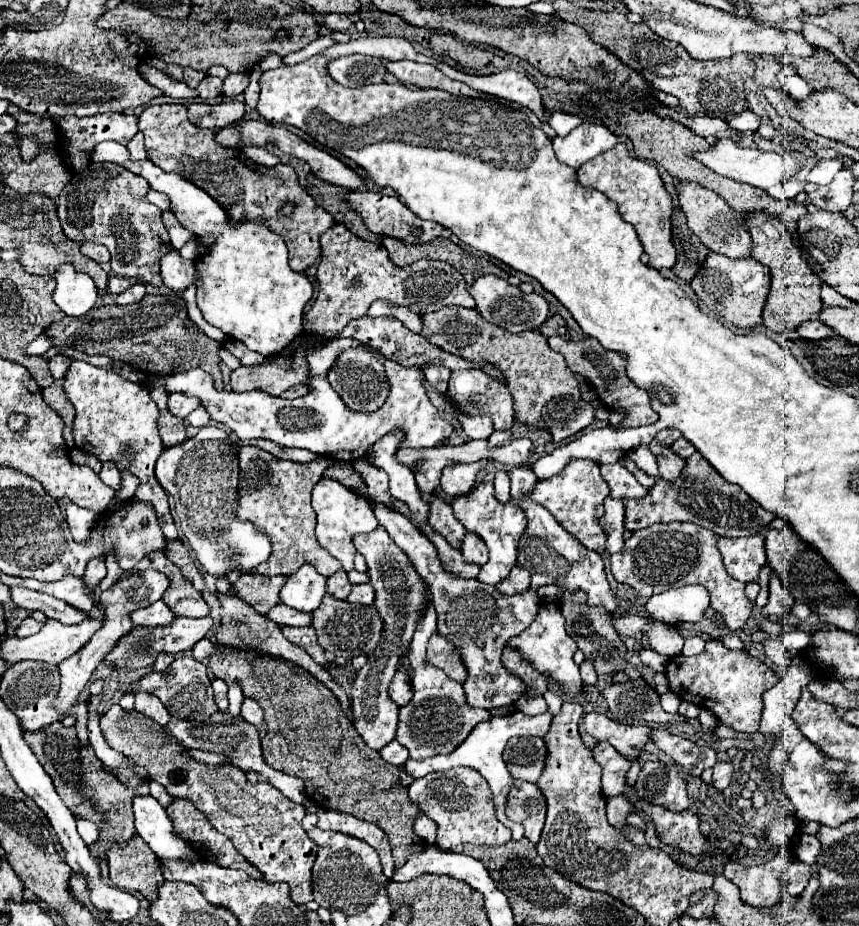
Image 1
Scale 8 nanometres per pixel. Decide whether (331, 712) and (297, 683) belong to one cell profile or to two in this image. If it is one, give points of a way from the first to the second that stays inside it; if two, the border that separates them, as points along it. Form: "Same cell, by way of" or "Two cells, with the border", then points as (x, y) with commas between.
Same cell, by way of (317, 695)

